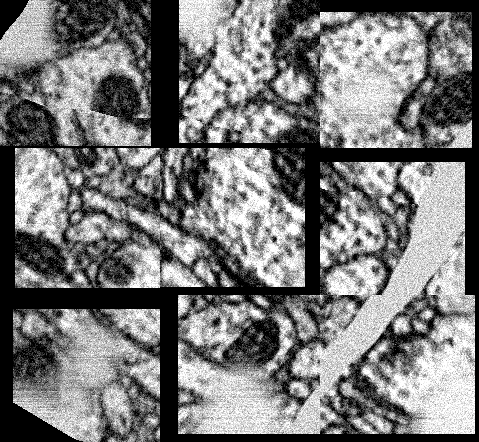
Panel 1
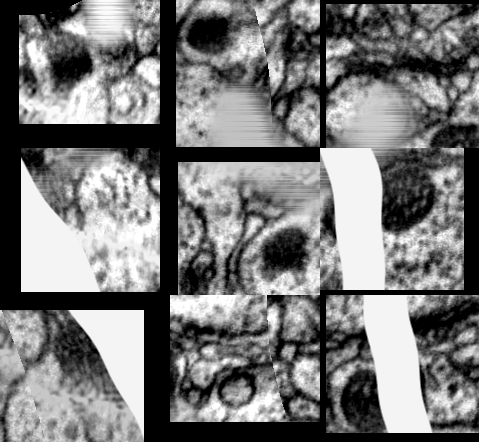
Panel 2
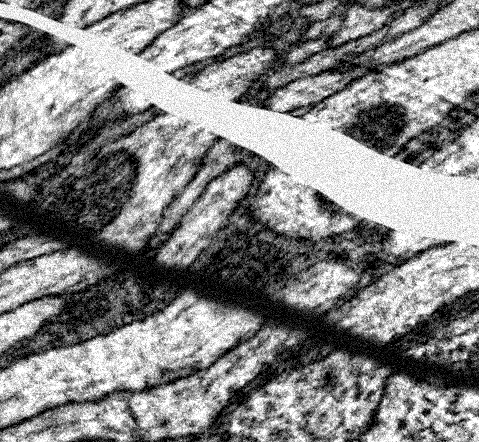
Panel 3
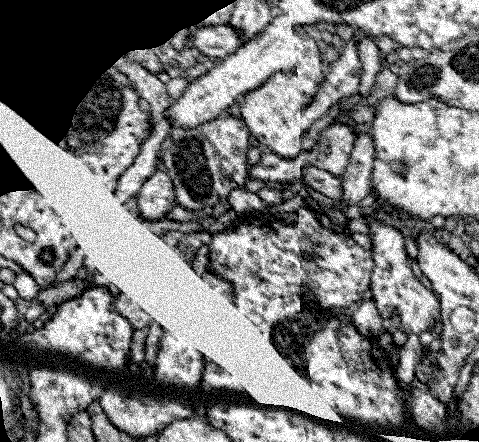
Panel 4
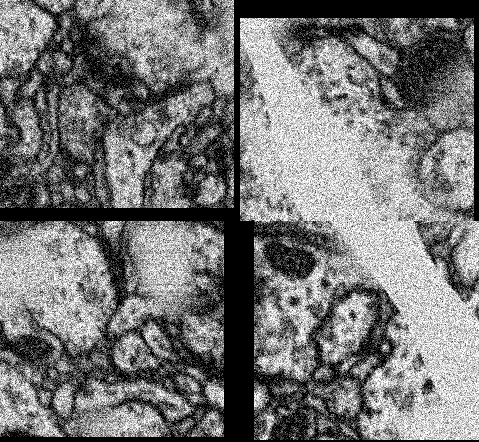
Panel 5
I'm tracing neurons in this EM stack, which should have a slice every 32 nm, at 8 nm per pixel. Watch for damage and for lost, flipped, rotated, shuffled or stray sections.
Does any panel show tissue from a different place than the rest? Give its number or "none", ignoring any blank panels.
3

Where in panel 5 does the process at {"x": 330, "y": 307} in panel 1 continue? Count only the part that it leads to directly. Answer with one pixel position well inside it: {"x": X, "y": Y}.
{"x": 345, "y": 395}

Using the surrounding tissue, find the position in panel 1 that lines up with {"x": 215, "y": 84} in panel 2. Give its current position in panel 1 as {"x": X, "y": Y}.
{"x": 469, "y": 323}

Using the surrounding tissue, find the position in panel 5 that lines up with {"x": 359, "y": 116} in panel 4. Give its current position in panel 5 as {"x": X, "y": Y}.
{"x": 100, "y": 357}

